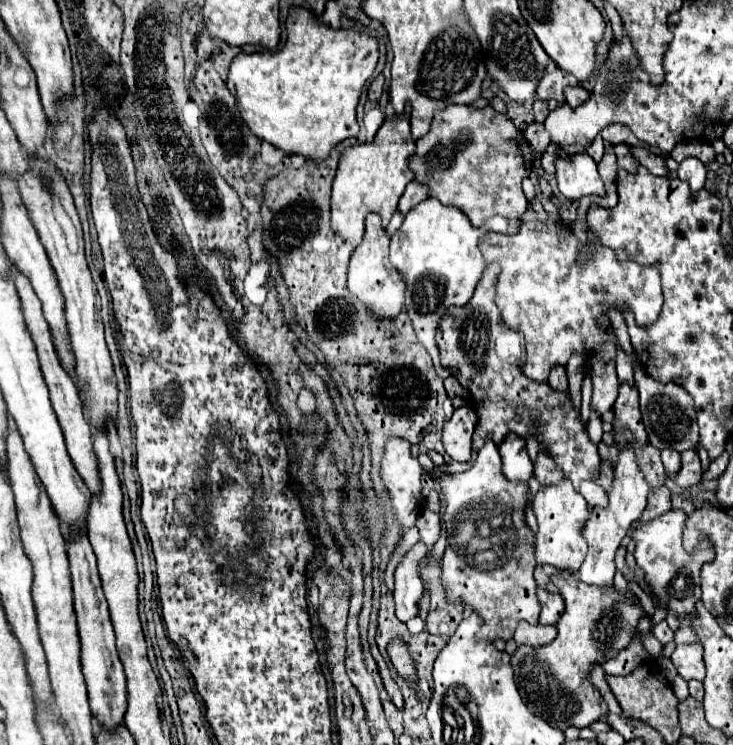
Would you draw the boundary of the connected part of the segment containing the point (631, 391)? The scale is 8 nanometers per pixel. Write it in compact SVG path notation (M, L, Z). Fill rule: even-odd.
M621 382L619 386L619 396L613 404L615 410L615 432L621 432L621 428L629 428L633 436L637 438L639 444L647 444L647 434L641 422L641 412L639 412L639 400L637 400L637 386Z

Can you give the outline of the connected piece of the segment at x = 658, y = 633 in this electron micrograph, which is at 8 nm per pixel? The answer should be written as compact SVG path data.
M665 620L659 622L659 624L653 628L653 634L655 634L655 638L657 638L661 644L669 644L669 642L673 642L673 630L667 626Z

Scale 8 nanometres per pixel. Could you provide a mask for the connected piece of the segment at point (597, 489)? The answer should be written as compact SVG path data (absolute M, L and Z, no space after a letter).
M581 482L579 492L581 492L581 496L587 500L589 508L593 508L593 506L603 506L605 500L607 500L605 490L603 490L599 484L595 484L595 482Z

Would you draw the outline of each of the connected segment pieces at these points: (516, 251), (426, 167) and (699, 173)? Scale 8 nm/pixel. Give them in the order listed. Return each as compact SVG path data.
M551 218L551 224L545 226L539 220L535 222L523 222L519 234L507 236L507 234L495 234L491 232L489 236L485 236L485 240L481 242L481 252L487 260L487 264L491 262L499 262L501 264L501 274L497 280L497 306L501 312L503 322L513 328L523 332L525 342L527 342L527 360L521 366L521 370L525 370L525 374L537 382L543 382L549 378L549 372L555 364L565 366L571 352L581 352L585 350L585 354L593 354L593 352L601 352L601 356L605 356L605 360L615 358L615 344L613 344L613 336L611 334L603 334L597 328L597 318L601 314L607 314L607 308L631 308L631 312L635 314L635 320L639 326L649 326L657 320L661 306L663 306L663 292L661 292L661 278L657 268L649 266L639 266L635 262L617 262L613 256L613 250L609 248L601 248L599 244L595 244L593 248L587 244L583 246L583 256L585 256L585 266L577 266L575 258L577 258L577 238L573 236L573 232L563 230L555 218Z
M449 104L435 112L431 130L417 140L417 154L409 160L415 180L429 186L431 196L445 206L461 208L473 226L499 214L521 218L527 210L527 198L521 190L523 178L529 178L533 150L523 132L505 114L487 108Z
M685 158L679 166L679 178L689 182L691 190L701 190L707 180L707 168L699 158Z

